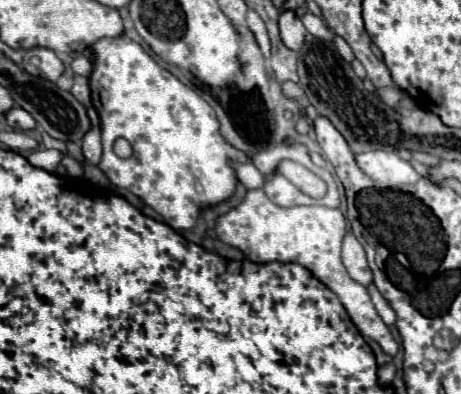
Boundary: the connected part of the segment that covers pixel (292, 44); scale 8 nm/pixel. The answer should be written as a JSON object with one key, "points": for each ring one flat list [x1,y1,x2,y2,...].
{"points":[[287,10,279,16,279,30,281,30,281,40,289,50,301,50,305,44,305,26,303,22,295,16,295,12]]}

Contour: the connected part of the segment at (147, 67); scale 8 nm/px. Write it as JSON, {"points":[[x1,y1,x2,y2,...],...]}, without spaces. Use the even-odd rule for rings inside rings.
{"points":[[127,36,103,38,93,46,93,68,89,76,91,100,101,120,101,142,103,142,103,158,99,168,117,188,129,190,137,198,141,198,147,206,151,206,165,224,175,230,187,230,195,226,199,210,209,204,223,202,235,190,237,176,227,166,227,158,247,162,245,152,235,152,225,138,219,134,219,120,215,110,189,86,179,82,169,70,161,68,143,48],[117,138,129,140,133,146,133,156,123,160,113,154,113,142]]}

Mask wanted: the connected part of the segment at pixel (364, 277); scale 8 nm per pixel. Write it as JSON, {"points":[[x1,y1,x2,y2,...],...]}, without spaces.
{"points":[[347,232,343,238,343,266,347,268,349,276,353,280,357,280,359,284,367,286,373,282,371,270,367,266,367,258,365,258,365,250,359,244,359,240,353,236,353,232]]}

